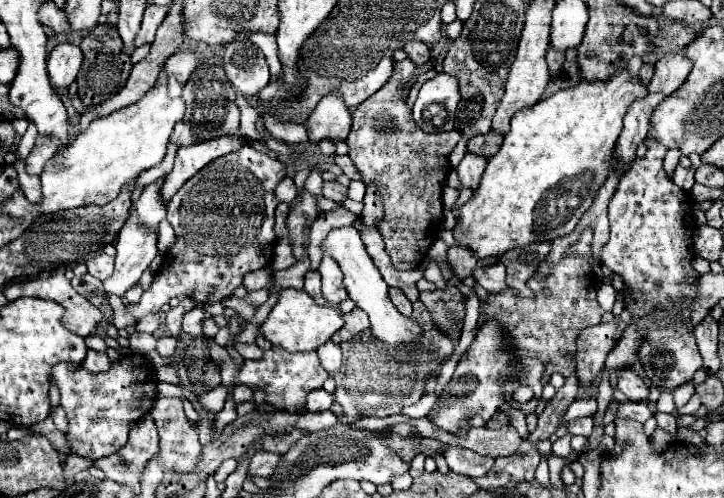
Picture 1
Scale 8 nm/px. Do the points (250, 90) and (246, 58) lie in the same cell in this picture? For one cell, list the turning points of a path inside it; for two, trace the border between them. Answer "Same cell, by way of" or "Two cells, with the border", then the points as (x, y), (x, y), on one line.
Same cell, by way of (249, 74)

